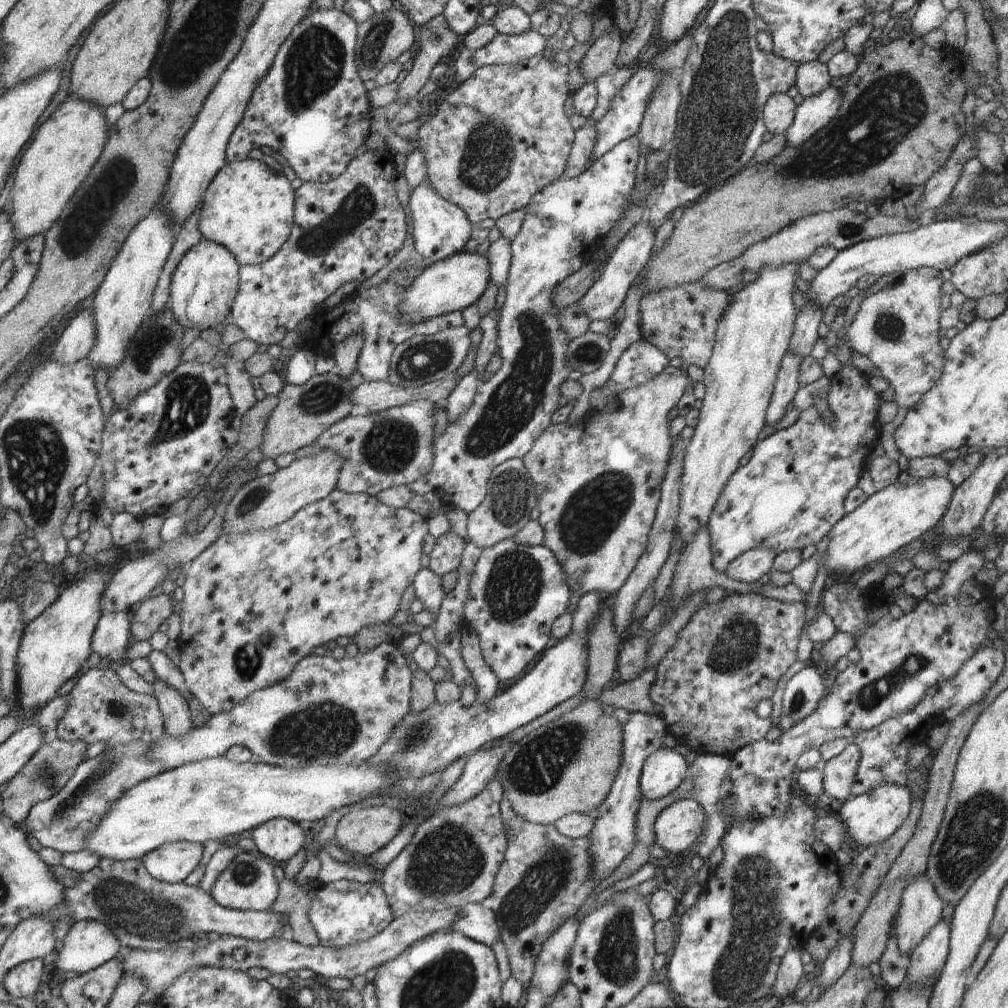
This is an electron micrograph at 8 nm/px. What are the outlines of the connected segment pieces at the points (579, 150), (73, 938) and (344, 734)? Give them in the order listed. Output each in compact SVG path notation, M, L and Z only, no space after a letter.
M588 116L586 124L575 131L575 138L562 178L576 178L591 166L590 160L592 160L596 138L597 123L592 120L592 116Z
M84 920L70 926L62 948L54 953L54 960L60 972L84 975L124 950L118 938L102 922Z
M390 640L380 643L380 646L366 650L364 654L358 652L354 657L345 656L340 660L335 660L332 656L305 656L294 666L294 670L290 672L290 676L286 680L280 681L274 686L268 686L264 689L258 689L249 694L236 704L232 710L228 712L218 712L211 716L204 726L192 728L188 734L184 736L164 736L161 740L156 740L154 744L150 744L150 748L146 750L146 758L152 762L158 762L165 770L175 769L185 764L206 760L207 758L220 757L226 754L229 748L234 745L242 745L250 749L252 754L258 754L262 762L270 764L270 766L281 766L282 768L296 768L301 766L340 766L340 764L352 764L356 762L364 762L378 752L378 748L390 738L394 726L400 724L400 720L406 716L406 712L411 708L411 682L413 672L408 667L406 659L398 647L394 646Z

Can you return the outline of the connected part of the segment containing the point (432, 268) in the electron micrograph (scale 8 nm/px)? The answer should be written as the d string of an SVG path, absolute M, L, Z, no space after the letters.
M460 251L441 261L431 263L425 271L404 290L404 300L398 306L399 321L413 323L425 321L437 316L456 311L463 311L480 300L490 284L489 260L476 251L475 253Z

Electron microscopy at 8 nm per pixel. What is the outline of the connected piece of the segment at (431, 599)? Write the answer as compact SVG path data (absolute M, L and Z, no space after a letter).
M422 568L418 570L411 585L418 600L424 606L423 610L432 612L436 619L440 610L440 604L446 597L444 590L442 590L441 576L436 576L430 569Z

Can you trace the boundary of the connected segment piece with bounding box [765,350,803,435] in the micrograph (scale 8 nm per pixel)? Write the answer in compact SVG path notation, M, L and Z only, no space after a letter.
M790 350L784 354L784 358L780 362L780 369L776 378L773 394L766 413L765 426L770 430L770 434L774 434L774 428L781 418L786 416L788 404L793 402L794 396L800 388L798 382L798 372L802 362L800 356L792 354Z

